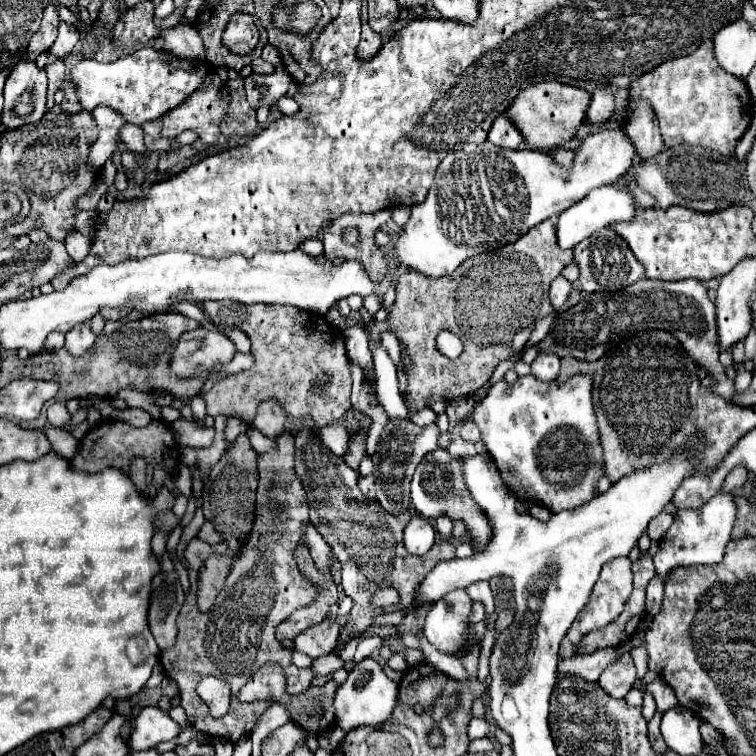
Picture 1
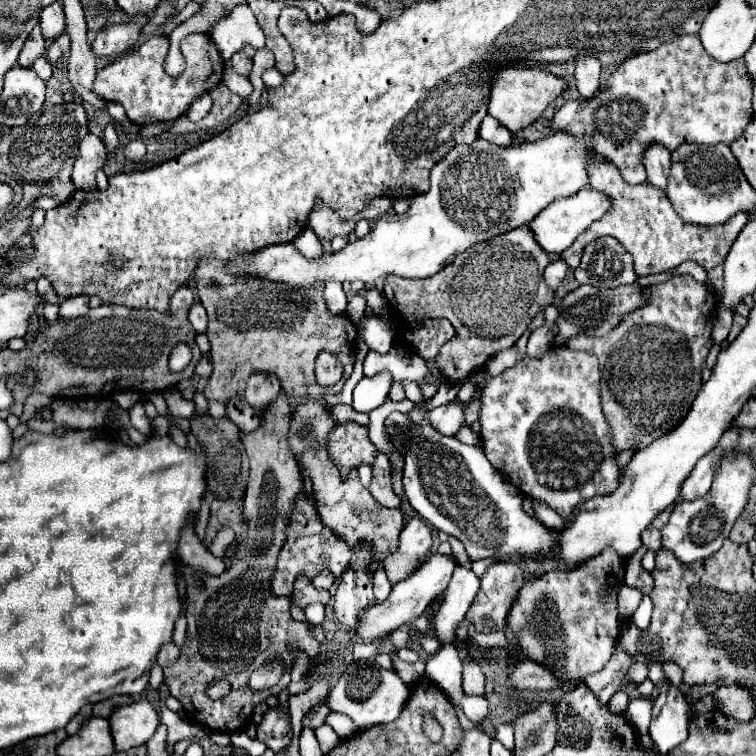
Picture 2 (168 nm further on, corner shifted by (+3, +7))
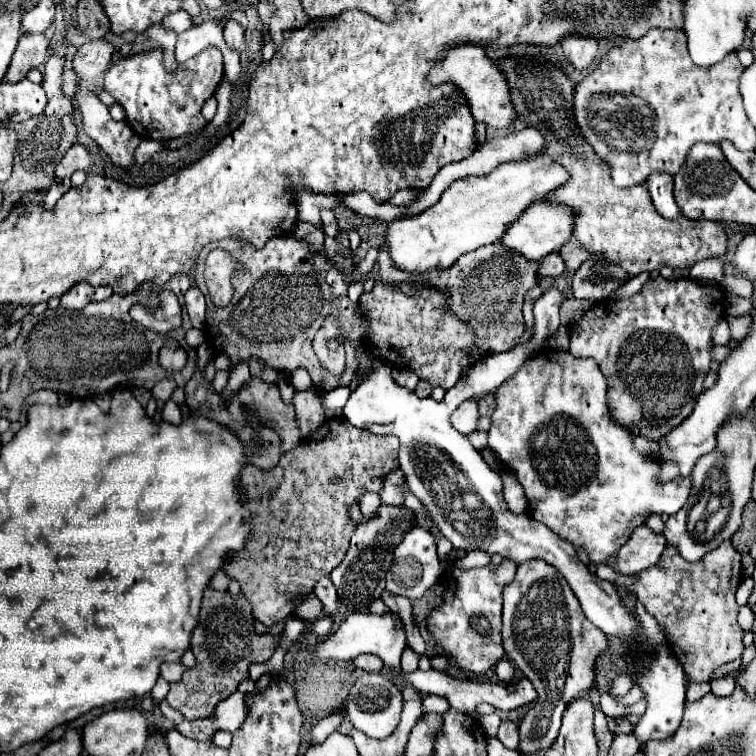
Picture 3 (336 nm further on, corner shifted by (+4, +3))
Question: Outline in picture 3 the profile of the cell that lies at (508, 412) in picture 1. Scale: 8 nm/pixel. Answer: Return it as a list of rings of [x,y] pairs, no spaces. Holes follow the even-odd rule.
[[[544,347],[522,363],[522,367],[502,383],[502,387],[498,387],[496,409],[490,419],[492,427],[488,431],[488,447],[504,467],[518,475],[528,497],[530,515],[574,547],[584,547],[594,565],[606,563],[624,545],[626,531],[642,525],[642,517],[648,511],[674,515],[690,497],[690,477],[678,477],[660,485],[658,461],[640,455],[632,447],[630,431],[608,419],[606,377],[600,373],[594,359],[578,359],[568,351]]]

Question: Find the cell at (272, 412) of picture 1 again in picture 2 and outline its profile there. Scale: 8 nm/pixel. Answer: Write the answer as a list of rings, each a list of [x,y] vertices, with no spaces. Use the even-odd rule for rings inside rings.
[[[253,373],[247,379],[247,389],[245,389],[245,399],[249,401],[251,407],[261,415],[261,411],[277,399],[281,393],[281,383],[275,379],[275,375],[263,375],[263,373]]]

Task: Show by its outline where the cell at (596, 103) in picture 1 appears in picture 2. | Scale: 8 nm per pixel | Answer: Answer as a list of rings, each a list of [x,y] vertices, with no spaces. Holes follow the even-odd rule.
[[[579,55],[579,59],[575,59],[575,81],[581,97],[593,97],[595,91],[599,91],[599,73],[601,63],[593,55]]]

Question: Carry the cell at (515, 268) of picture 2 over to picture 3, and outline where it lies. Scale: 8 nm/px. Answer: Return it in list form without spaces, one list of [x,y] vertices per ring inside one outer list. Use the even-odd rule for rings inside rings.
[[[494,243],[494,245],[486,245],[480,247],[476,251],[470,251],[466,255],[462,255],[462,259],[458,259],[458,263],[454,263],[454,267],[448,267],[446,271],[432,271],[426,275],[410,275],[406,271],[398,271],[392,263],[390,257],[386,255],[386,251],[380,249],[378,255],[378,267],[380,267],[380,277],[382,283],[386,285],[400,285],[400,283],[430,283],[430,287],[442,291],[448,295],[448,305],[450,311],[474,331],[474,347],[478,347],[478,351],[484,351],[486,355],[490,353],[502,353],[508,351],[510,347],[514,347],[514,339],[520,337],[524,333],[524,319],[522,319],[522,305],[524,305],[524,297],[526,293],[538,285],[538,261],[528,261],[524,259],[518,251],[506,249],[502,243]]]

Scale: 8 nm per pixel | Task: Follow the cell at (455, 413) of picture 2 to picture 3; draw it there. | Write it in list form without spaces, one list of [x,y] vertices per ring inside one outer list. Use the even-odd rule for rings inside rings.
[[[474,399],[462,403],[452,415],[450,415],[450,423],[456,431],[460,431],[462,435],[470,435],[472,431],[476,431],[476,421],[478,421],[478,405]]]

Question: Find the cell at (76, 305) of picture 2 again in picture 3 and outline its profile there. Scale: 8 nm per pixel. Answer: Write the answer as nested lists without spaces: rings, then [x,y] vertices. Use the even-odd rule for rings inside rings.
[[[78,283],[78,287],[72,287],[66,295],[60,297],[60,305],[64,309],[84,309],[94,295],[94,287],[88,283]]]

